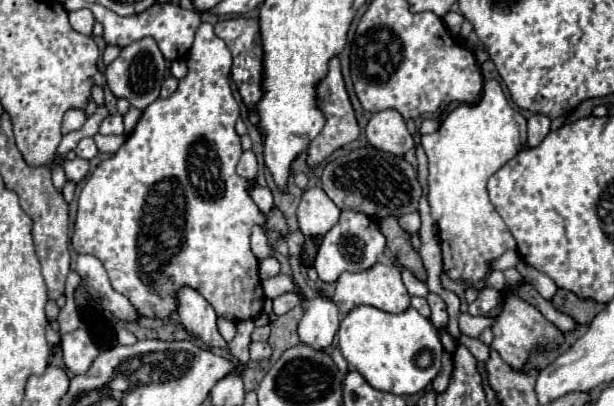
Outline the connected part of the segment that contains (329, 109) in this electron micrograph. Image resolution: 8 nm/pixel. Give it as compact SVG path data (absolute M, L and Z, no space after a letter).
M332 58L332 60L330 60L328 74L316 84L316 104L318 104L318 108L322 110L322 114L324 114L324 118L326 118L326 124L324 124L322 132L320 132L320 134L310 142L310 146L306 148L306 164L308 164L310 168L316 168L316 166L318 166L320 162L324 162L334 150L342 148L344 144L354 142L354 140L360 136L360 128L358 128L358 122L356 122L356 116L354 116L352 104L350 104L348 94L346 94L342 74L340 74L340 62L338 62L338 58Z

